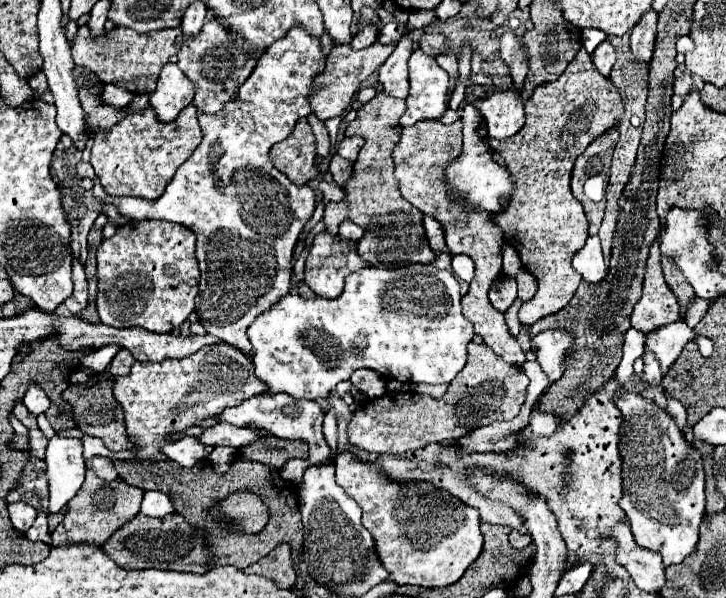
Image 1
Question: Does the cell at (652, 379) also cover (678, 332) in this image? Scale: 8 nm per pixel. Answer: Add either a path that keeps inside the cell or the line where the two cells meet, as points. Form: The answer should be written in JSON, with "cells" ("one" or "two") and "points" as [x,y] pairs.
{"cells":"two","points":[[644,350],[651,351],[652,354],[656,355],[656,358],[659,360],[662,372],[664,374]]}

